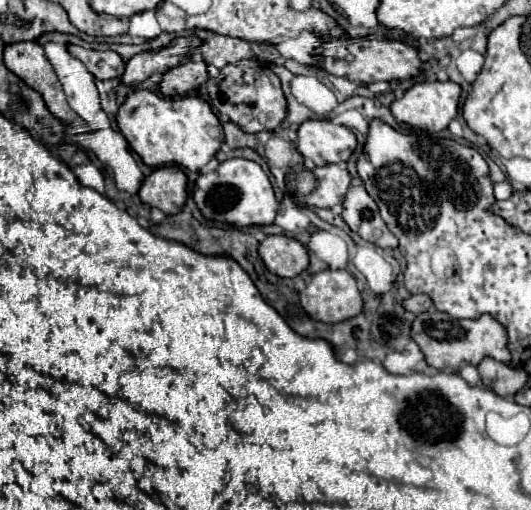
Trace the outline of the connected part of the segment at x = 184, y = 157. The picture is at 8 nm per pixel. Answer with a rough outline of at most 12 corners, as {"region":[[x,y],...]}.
{"region":[[134,91],[116,123],[148,167],[200,171],[224,131],[200,97]]}

